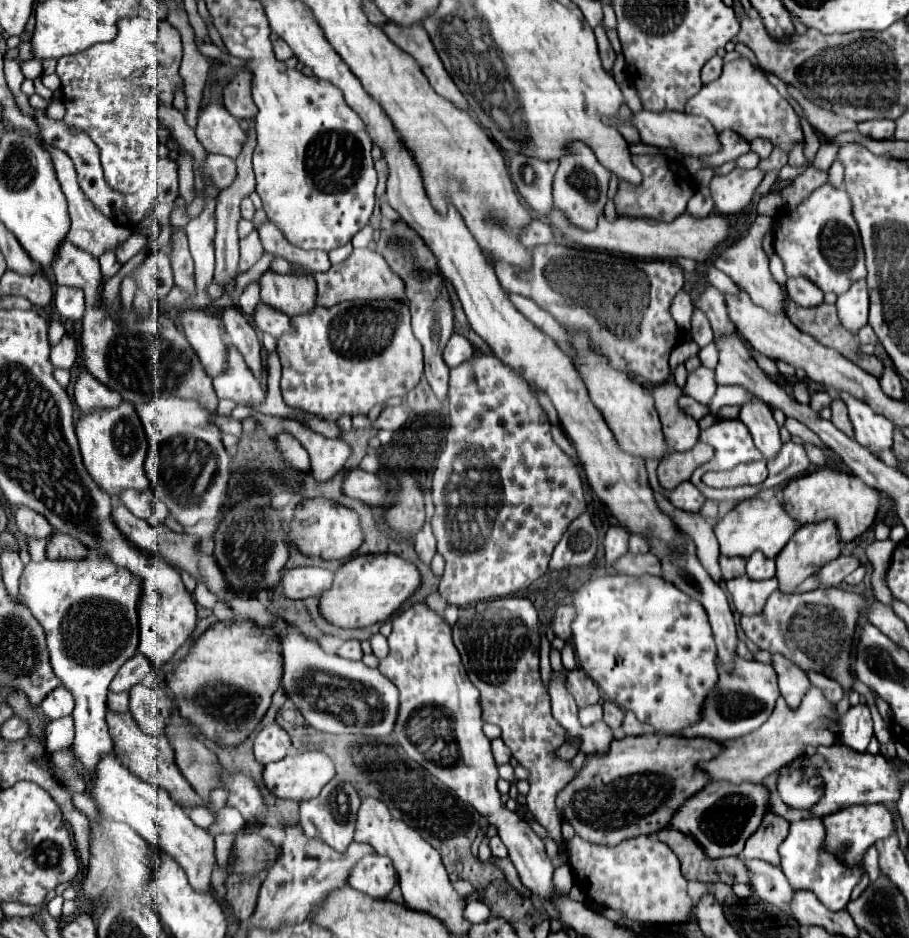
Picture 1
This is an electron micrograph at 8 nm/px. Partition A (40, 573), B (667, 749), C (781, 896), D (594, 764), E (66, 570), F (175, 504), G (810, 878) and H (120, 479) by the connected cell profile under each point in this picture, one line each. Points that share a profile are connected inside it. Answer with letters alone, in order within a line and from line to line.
A E
B D
C
F
G
H

